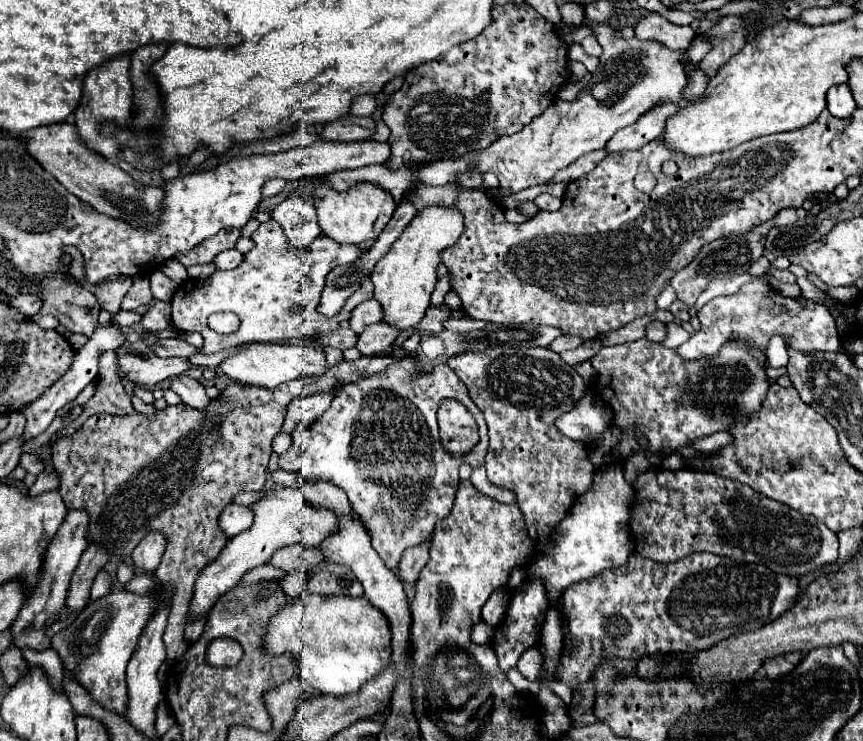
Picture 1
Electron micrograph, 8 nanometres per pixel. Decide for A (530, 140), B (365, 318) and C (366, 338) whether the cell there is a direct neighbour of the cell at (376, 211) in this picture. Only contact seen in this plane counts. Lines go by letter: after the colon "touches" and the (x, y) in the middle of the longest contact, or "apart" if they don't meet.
A: touches (370, 183)
B: apart
C: apart

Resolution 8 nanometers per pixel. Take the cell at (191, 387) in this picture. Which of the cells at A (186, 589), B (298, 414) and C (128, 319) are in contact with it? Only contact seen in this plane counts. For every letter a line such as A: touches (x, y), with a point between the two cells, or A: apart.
A: touches (196, 408)
B: apart
C: apart

